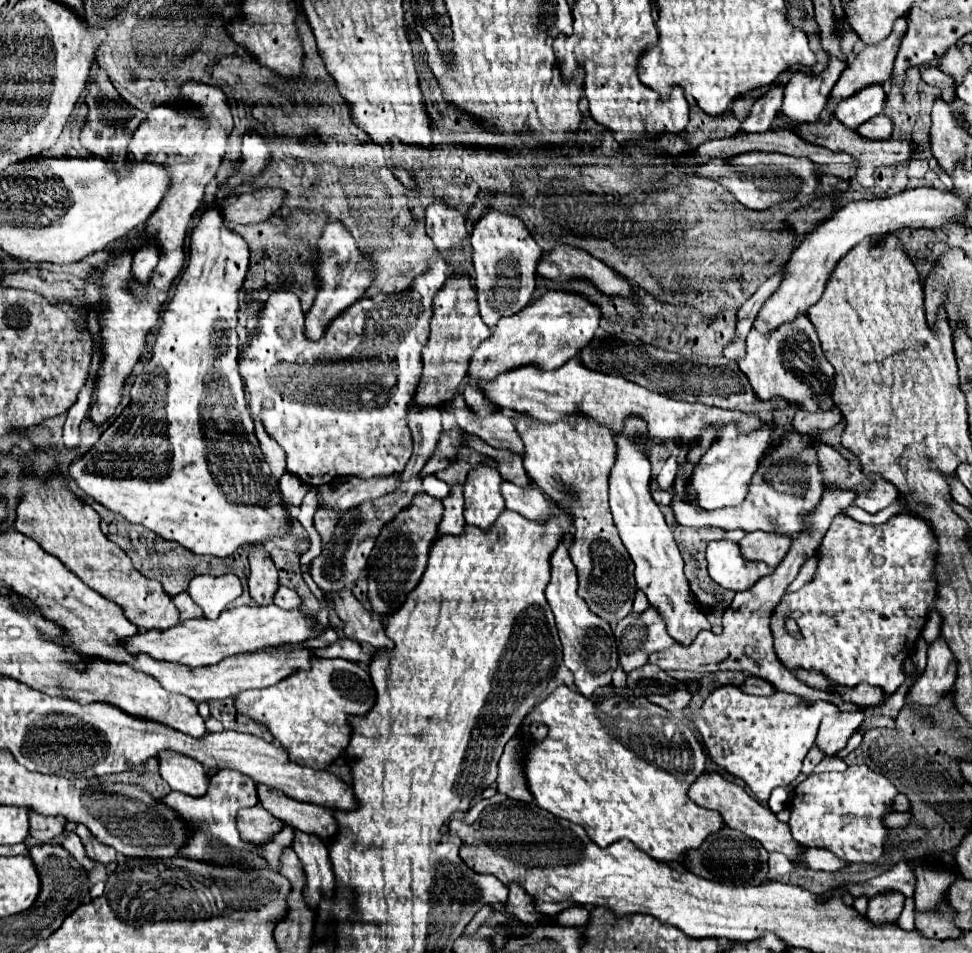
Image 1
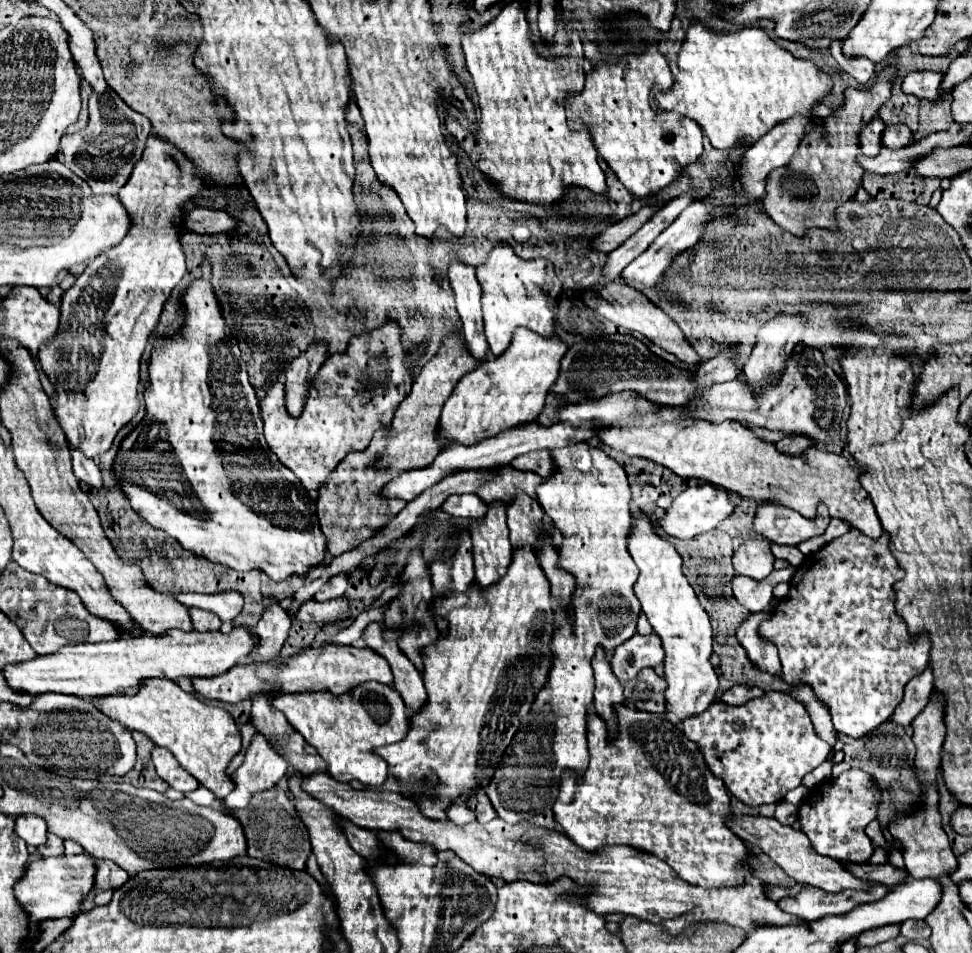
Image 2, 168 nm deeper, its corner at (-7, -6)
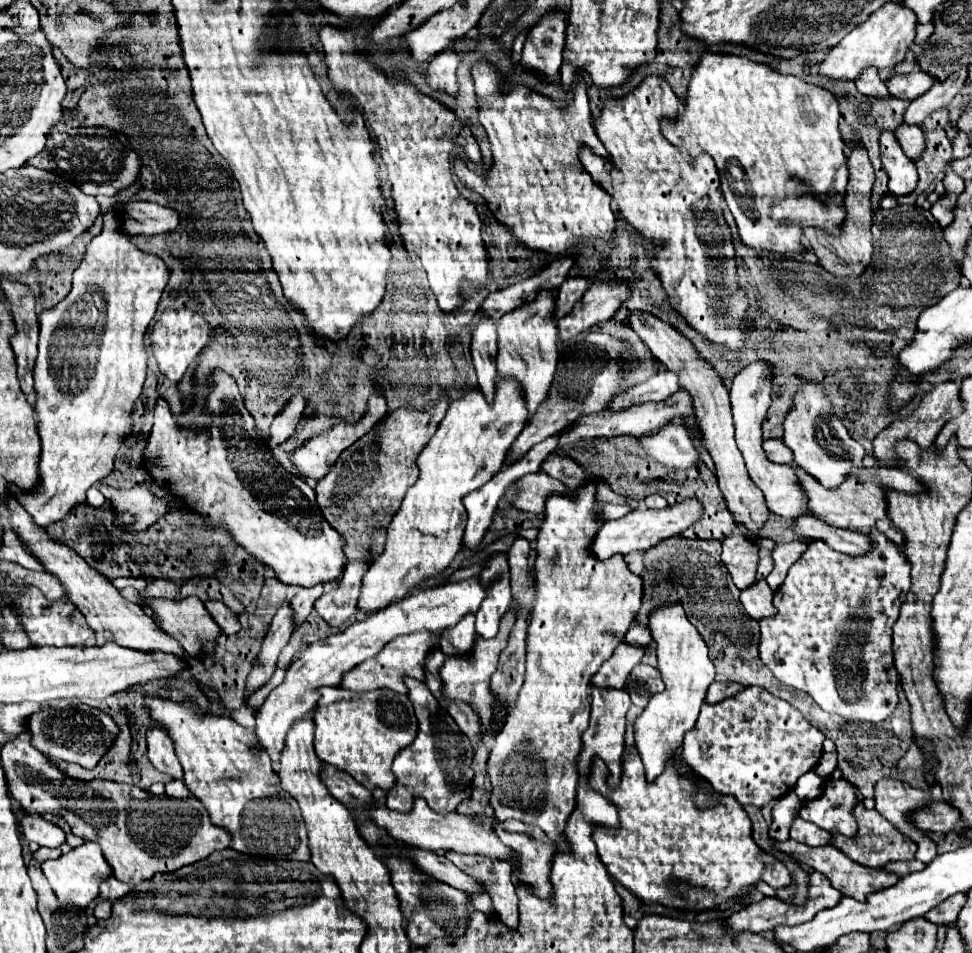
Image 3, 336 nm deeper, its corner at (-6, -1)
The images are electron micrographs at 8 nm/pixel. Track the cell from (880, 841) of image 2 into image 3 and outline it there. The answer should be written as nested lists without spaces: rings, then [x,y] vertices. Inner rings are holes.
[[[861,802],[855,806],[855,822],[859,826],[859,834],[855,838],[847,838],[841,834],[831,834],[831,844],[843,850],[849,858],[863,866],[885,866],[895,860],[911,860],[915,858],[915,842],[907,838],[907,834],[895,830],[891,822],[887,822],[883,816],[879,816],[875,810],[867,810]]]

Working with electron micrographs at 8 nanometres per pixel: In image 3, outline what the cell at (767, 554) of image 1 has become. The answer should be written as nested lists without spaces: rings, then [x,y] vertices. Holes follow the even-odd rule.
[[[735,532],[723,540],[721,560],[739,590],[745,590],[755,582],[759,550],[743,534]]]

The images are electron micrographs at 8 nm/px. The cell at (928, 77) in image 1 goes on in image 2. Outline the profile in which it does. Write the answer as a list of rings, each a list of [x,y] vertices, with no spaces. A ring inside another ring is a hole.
[[[914,71],[904,77],[902,89],[904,89],[904,93],[916,95],[920,99],[926,97],[930,101],[936,101],[936,99],[940,99],[940,83],[942,81],[944,81],[944,73]]]

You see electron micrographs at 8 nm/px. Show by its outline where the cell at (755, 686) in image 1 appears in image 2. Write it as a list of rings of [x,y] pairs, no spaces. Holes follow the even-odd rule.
[[[732,687],[722,695],[722,701],[728,705],[742,705],[748,699],[756,699],[760,695],[764,695],[764,689],[760,687]]]

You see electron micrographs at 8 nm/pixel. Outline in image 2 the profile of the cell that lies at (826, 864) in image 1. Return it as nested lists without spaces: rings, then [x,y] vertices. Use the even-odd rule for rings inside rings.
[[[844,863],[846,871],[856,875],[858,879],[864,879],[868,883],[882,883],[882,885],[898,885],[900,881],[906,879],[906,873],[902,869],[892,867],[890,863],[884,865],[858,865],[858,863]]]

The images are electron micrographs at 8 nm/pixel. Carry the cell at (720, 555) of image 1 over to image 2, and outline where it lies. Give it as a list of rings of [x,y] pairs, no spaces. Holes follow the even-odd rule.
[[[776,569],[762,581],[748,579],[746,575],[734,575],[732,577],[734,597],[748,611],[762,611],[772,599],[772,589],[782,581],[792,581],[792,573],[794,573],[792,569]]]

